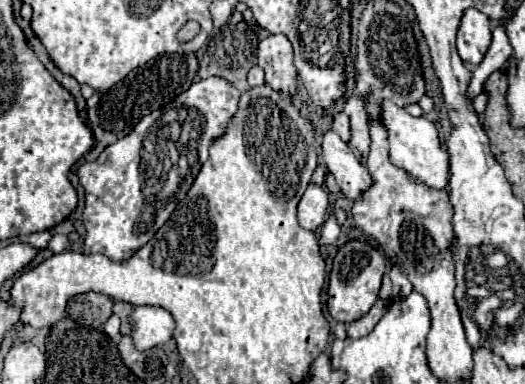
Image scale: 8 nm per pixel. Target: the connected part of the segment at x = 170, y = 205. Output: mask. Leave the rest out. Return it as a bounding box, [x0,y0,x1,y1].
[78,78,240,262]

